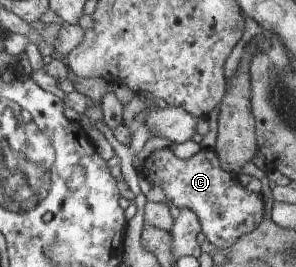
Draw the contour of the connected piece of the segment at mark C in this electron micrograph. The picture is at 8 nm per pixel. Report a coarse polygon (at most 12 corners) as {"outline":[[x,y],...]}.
{"outline":[[168,148],[142,175],[168,203],[199,218],[207,241],[228,250],[264,219],[213,148],[180,159]]}

